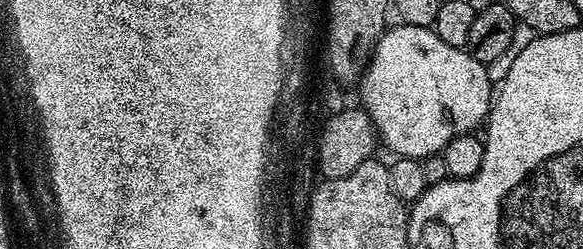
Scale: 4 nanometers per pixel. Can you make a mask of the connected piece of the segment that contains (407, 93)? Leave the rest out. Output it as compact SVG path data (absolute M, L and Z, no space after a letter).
M401 22L387 27L374 54L366 65L360 81L362 88L361 107L370 115L374 123L376 136L395 153L398 158L407 160L425 160L428 156L436 156L452 142L454 136L468 136L474 128L483 123L490 115L492 107L492 81L487 65L476 62L465 48L448 46L448 42L440 42L433 28L421 28Z

